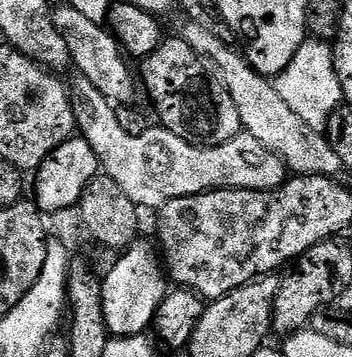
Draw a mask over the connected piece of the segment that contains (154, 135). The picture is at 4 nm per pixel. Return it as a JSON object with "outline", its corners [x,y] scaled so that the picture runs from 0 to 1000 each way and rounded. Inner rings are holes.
{"outline":[[[239,218],[219,224],[213,246],[207,235],[199,261],[222,367],[230,373],[233,389],[247,392],[264,409],[290,479],[310,499],[321,499],[321,510],[332,510],[332,521],[344,521],[344,532],[355,532],[355,543],[366,543],[372,563],[398,585],[452,588],[466,571],[491,566],[494,557],[557,549],[565,541],[608,535],[614,527],[670,527],[679,535],[778,535],[818,501],[821,473],[807,448],[747,409],[713,375],[688,370],[651,398],[614,406],[565,406],[531,395],[460,353],[438,353],[440,359],[429,361],[420,356],[418,381],[401,381],[406,375],[369,370],[349,356],[332,336],[330,294],[287,269],[259,230]],[[244,291],[259,291],[259,325],[247,325],[244,308],[236,305]]]}

